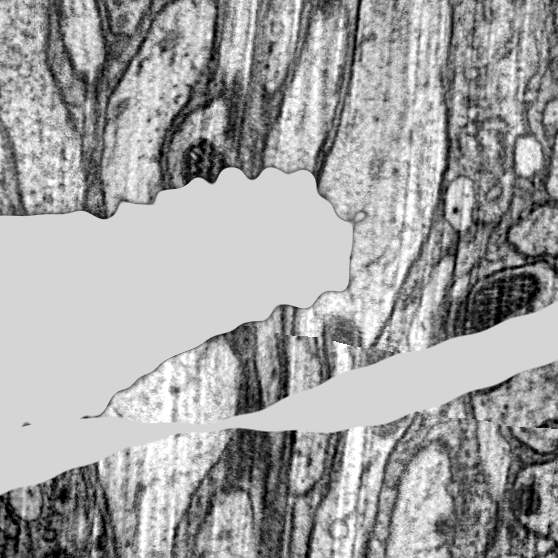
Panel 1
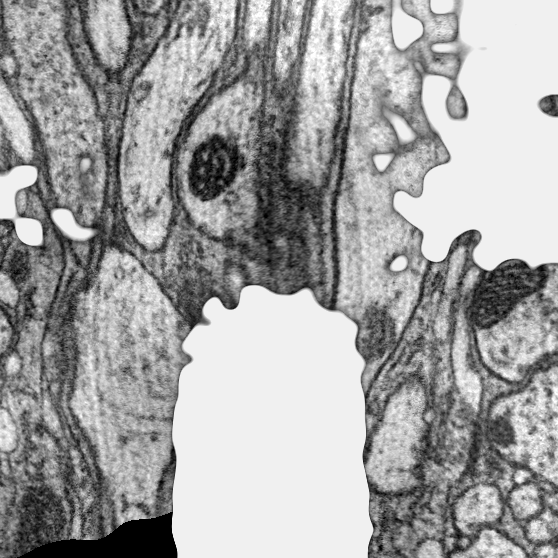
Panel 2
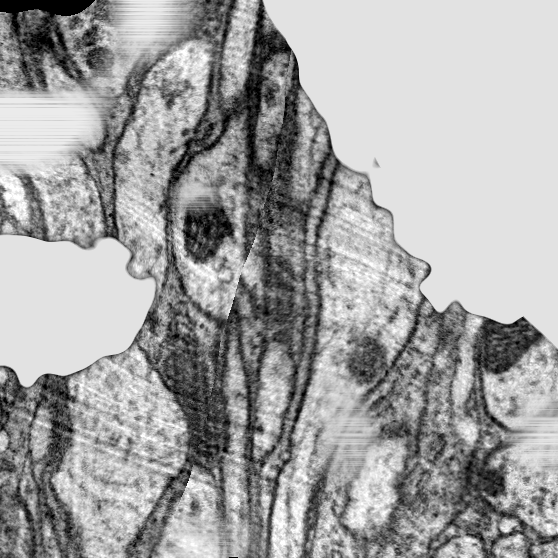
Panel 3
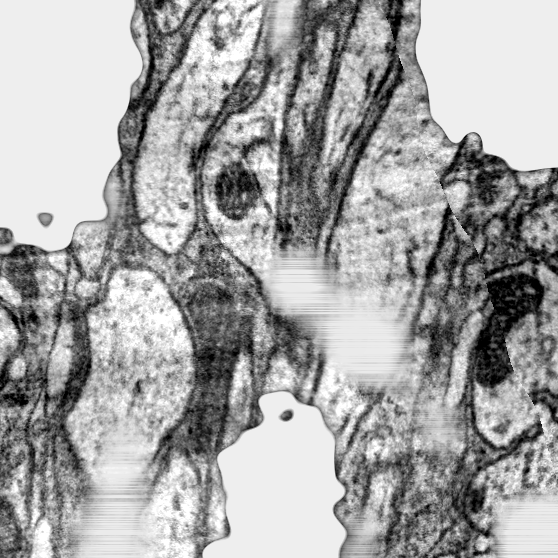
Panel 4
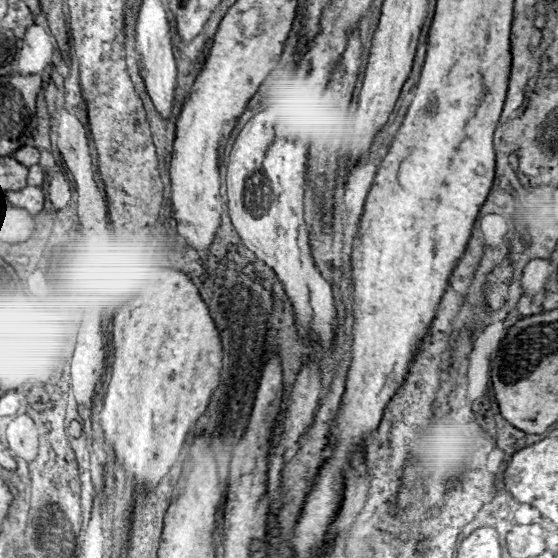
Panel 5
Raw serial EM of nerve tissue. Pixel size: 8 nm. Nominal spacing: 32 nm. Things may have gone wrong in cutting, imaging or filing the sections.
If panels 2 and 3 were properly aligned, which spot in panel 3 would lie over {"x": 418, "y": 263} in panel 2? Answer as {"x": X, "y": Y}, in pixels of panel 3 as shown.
{"x": 411, "y": 293}

